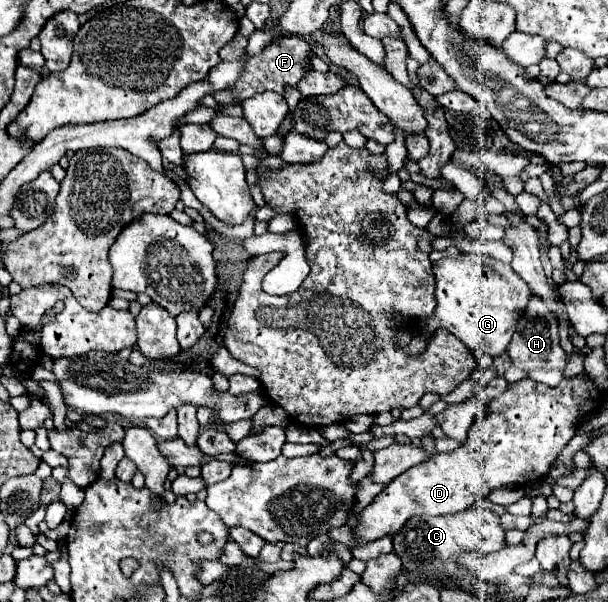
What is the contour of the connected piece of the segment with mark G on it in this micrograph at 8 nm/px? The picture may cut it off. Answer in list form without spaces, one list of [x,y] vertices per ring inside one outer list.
[[[459,252],[437,260],[433,264],[433,274],[437,282],[437,308],[431,318],[435,318],[437,328],[449,330],[471,350],[485,352],[493,358],[503,354],[515,332],[517,316],[527,306],[527,282],[523,282],[509,264],[475,252]]]

